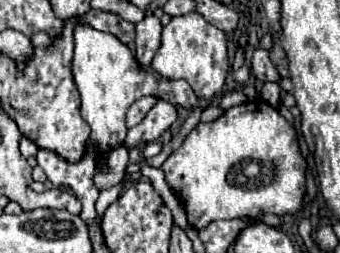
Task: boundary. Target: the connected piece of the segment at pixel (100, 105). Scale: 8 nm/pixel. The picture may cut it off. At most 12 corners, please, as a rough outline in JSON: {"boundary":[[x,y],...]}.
{"boundary":[[75,29],[81,117],[99,161],[123,145],[143,95],[193,109],[187,81],[157,79],[127,45]]}

